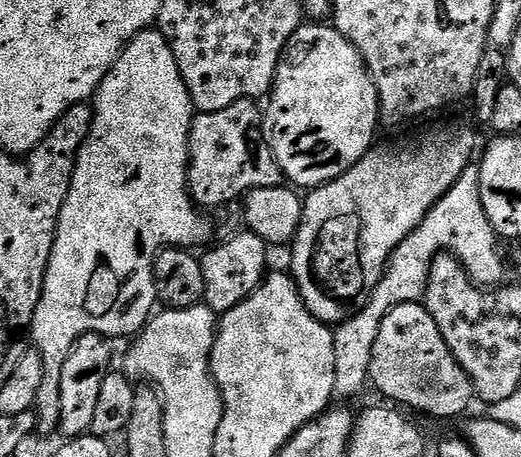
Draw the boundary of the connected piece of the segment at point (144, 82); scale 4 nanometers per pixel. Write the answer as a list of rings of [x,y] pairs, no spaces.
[[[147,30],[136,34],[126,43],[126,49],[120,54],[120,58],[108,70],[108,74],[100,82],[98,91],[92,97],[94,109],[94,121],[90,127],[88,138],[76,158],[76,170],[72,174],[72,186],[68,190],[68,198],[64,202],[64,210],[60,210],[60,222],[56,242],[52,246],[52,258],[48,262],[48,270],[44,278],[44,286],[40,294],[40,302],[34,311],[34,321],[30,327],[29,335],[32,337],[33,347],[44,358],[44,383],[36,394],[36,402],[33,413],[38,417],[37,431],[59,431],[60,422],[60,370],[64,370],[64,362],[68,362],[68,354],[72,354],[72,346],[76,346],[78,339],[84,334],[100,334],[107,338],[114,336],[130,336],[142,331],[151,319],[156,308],[156,286],[154,285],[154,259],[158,257],[163,248],[193,249],[193,244],[202,244],[212,236],[212,224],[210,228],[209,215],[203,214],[190,199],[190,186],[188,177],[190,174],[190,127],[196,115],[196,109],[192,98],[188,94],[188,86],[180,74],[180,66],[172,54],[172,46],[164,38],[164,34],[157,30]]]

